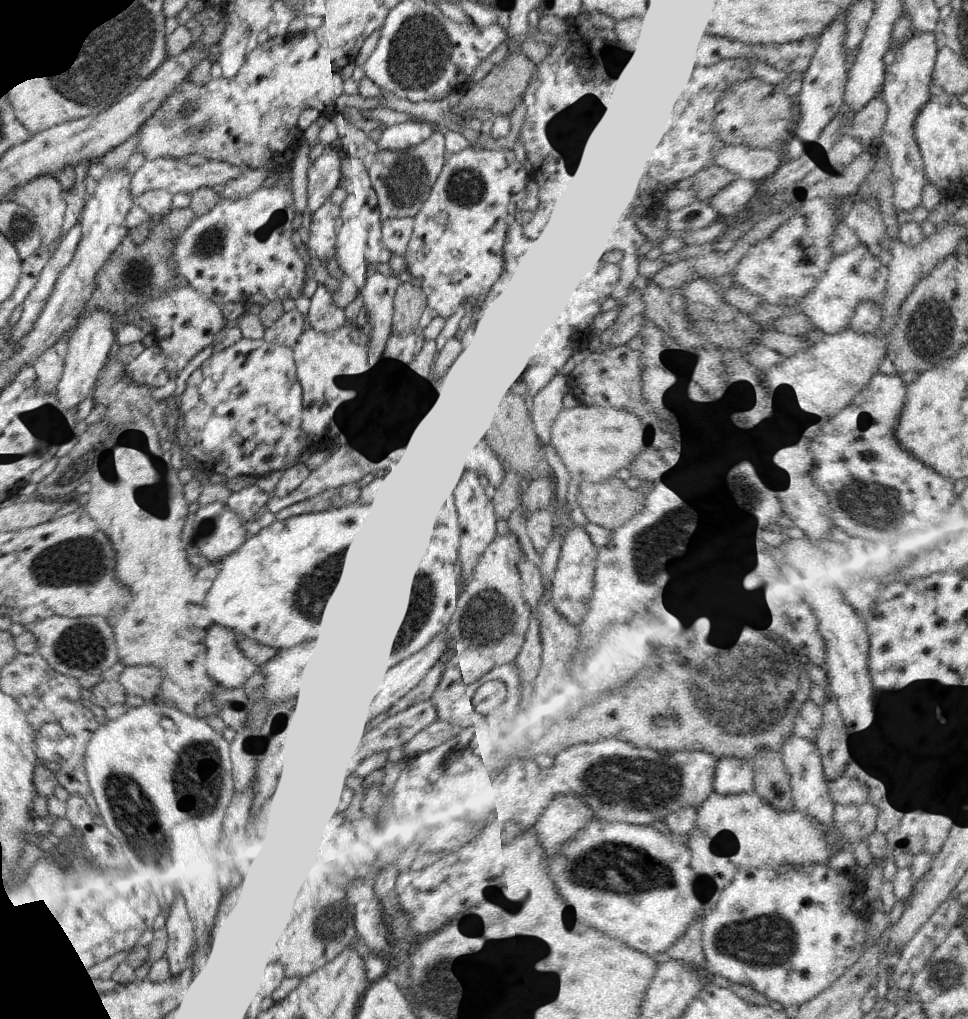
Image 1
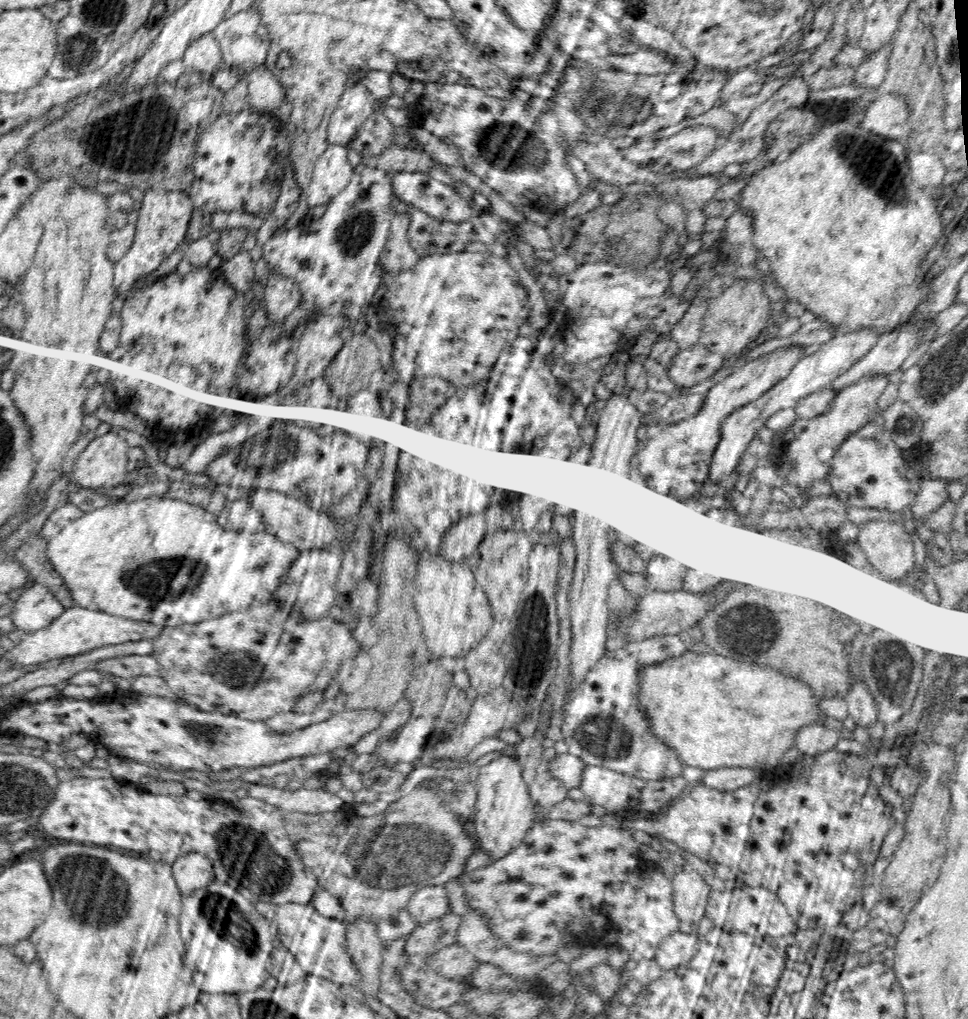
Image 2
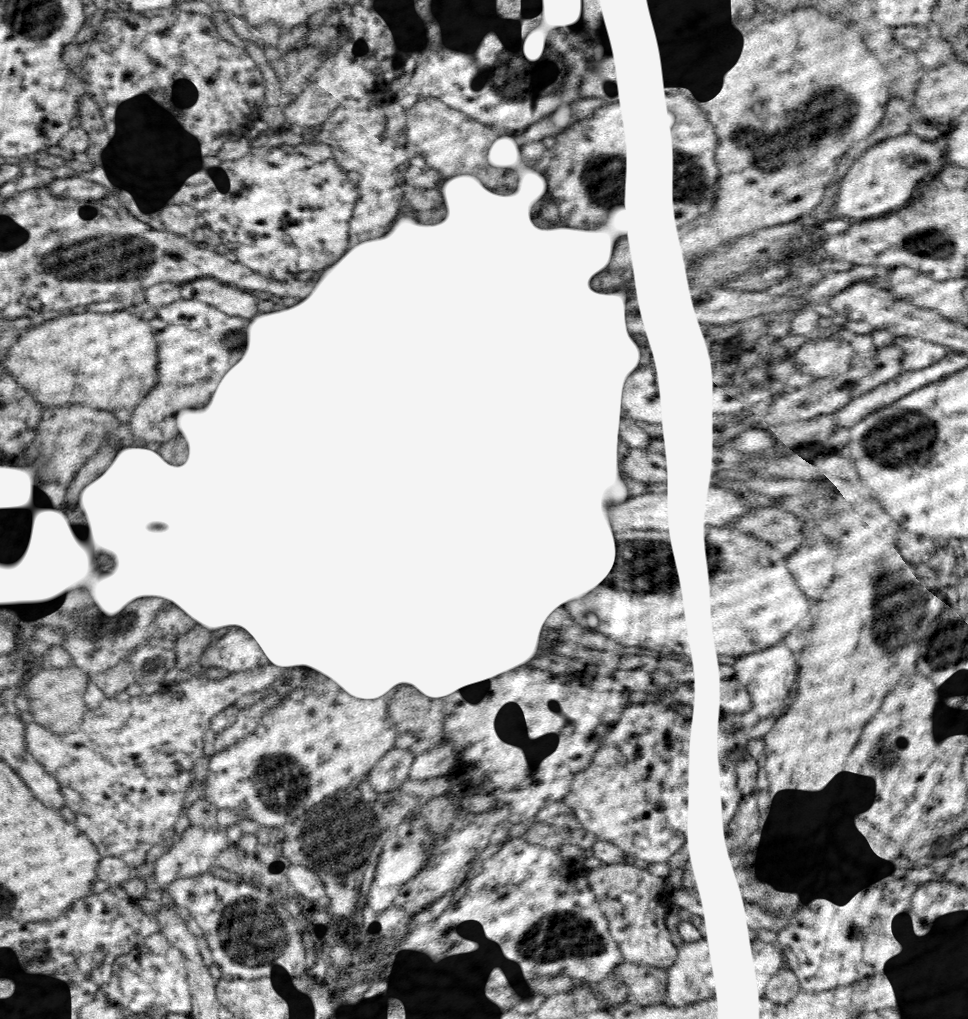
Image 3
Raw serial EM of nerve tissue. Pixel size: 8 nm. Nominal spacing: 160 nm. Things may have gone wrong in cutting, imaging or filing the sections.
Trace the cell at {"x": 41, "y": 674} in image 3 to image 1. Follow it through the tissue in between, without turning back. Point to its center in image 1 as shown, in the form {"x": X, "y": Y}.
{"x": 746, "y": 113}

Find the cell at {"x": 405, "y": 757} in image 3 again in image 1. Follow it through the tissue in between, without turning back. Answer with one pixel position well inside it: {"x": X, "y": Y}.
{"x": 396, "y": 235}

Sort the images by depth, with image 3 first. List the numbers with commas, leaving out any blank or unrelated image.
3, 1, 2

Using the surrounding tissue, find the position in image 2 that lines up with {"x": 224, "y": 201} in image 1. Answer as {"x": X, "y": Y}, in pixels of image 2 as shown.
{"x": 261, "y": 98}

